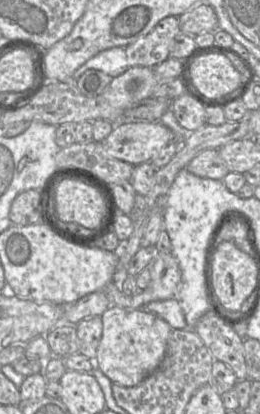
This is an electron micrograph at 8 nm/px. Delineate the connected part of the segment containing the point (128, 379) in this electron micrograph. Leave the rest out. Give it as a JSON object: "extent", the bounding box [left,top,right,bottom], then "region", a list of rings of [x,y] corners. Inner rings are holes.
{"extent":[95,306,174,387],"region":[[[110,306],[101,318],[103,332],[95,358],[96,368],[114,384],[124,387],[140,384],[163,361],[168,339],[174,329],[157,315],[140,309]]]}

